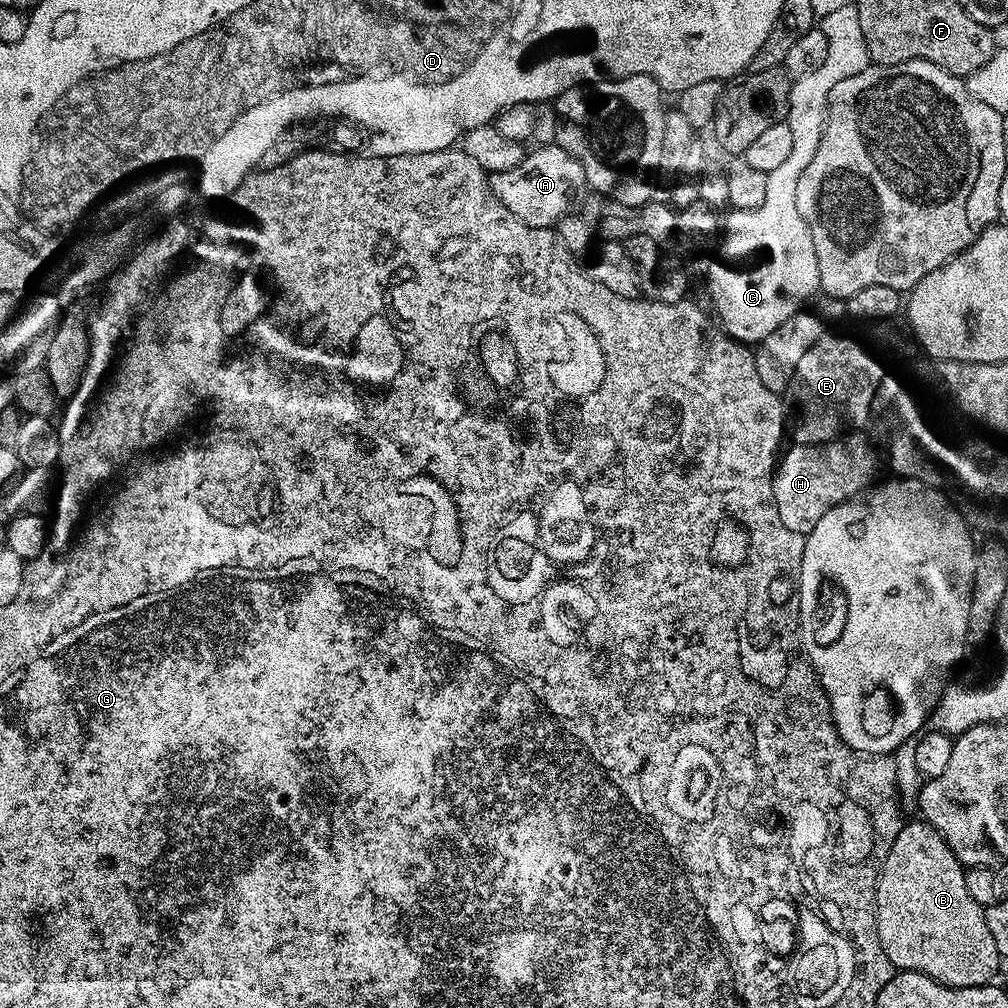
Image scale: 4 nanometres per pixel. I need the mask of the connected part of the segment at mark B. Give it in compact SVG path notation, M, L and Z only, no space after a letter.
M916 818L913 824L905 823L901 827L898 838L894 838L894 846L890 846L890 852L886 854L886 858L883 860L880 876L876 879L876 925L878 926L878 938L882 942L883 953L886 954L886 958L890 958L893 969L923 972L924 975L932 980L938 981L942 985L948 985L951 988L969 988L970 986L986 985L996 978L994 976L999 970L1000 964L1002 964L1002 957L998 954L998 946L995 946L994 938L991 937L983 905L971 898L970 892L966 889L965 874L965 867L946 846L946 842L938 834L938 830L934 830L920 818Z

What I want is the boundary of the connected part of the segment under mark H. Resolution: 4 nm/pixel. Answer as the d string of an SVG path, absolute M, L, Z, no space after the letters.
M841 434L835 440L823 444L797 444L779 457L772 477L774 502L778 506L778 518L786 530L806 534L818 526L822 514L834 506L855 500L877 483L876 471L880 460L876 448L860 434Z

